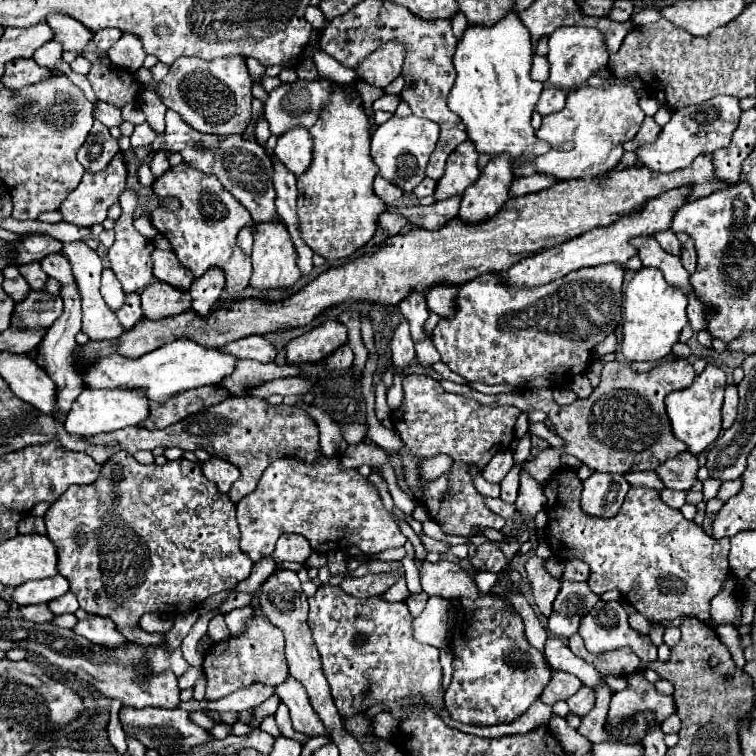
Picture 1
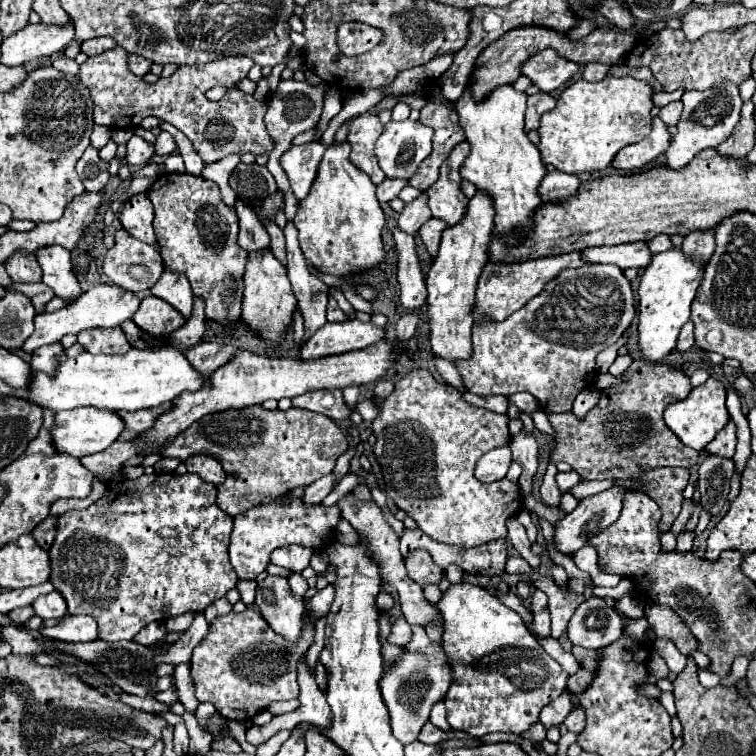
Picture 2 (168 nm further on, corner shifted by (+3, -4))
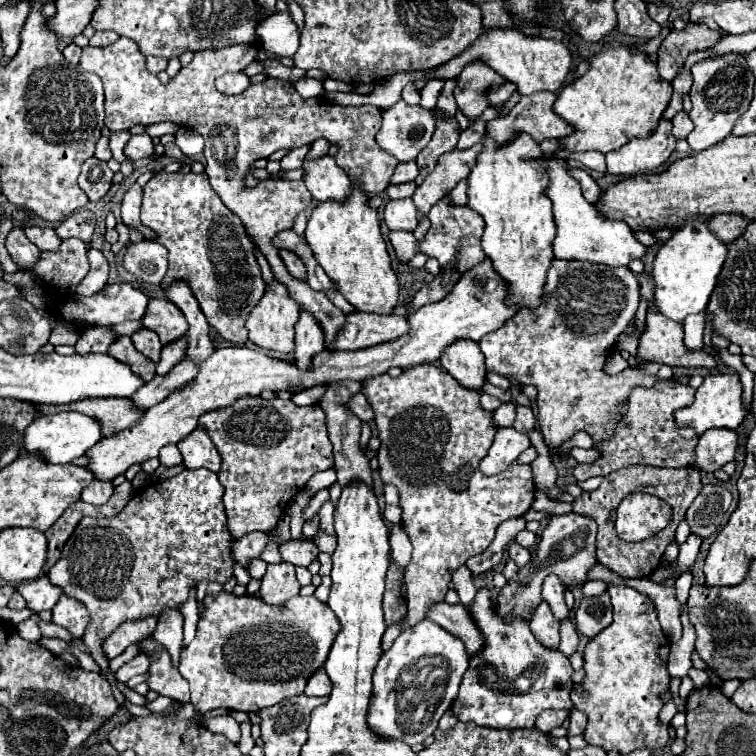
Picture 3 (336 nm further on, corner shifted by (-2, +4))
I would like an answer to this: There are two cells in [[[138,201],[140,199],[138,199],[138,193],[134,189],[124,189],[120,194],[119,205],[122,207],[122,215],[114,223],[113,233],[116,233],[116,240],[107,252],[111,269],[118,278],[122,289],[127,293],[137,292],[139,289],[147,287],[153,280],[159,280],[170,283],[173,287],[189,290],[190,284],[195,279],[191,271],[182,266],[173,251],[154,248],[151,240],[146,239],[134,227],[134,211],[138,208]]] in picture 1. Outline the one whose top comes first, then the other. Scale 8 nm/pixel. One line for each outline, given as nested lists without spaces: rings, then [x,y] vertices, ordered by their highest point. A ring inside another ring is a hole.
[[[124,189],[119,196],[119,205],[122,207],[121,214],[116,223],[114,223],[113,233],[116,233],[114,244],[108,250],[108,257],[114,275],[118,278],[122,289],[127,292],[137,292],[139,289],[147,287],[155,277],[153,275],[153,267],[151,263],[151,251],[153,251],[154,245],[151,240],[146,239],[138,232],[134,227],[134,211],[138,208],[140,199],[138,199],[138,193],[134,189]]]
[[[155,248],[151,251],[151,263],[155,280],[170,283],[173,287],[189,290],[195,279],[191,271],[182,266],[173,251]]]

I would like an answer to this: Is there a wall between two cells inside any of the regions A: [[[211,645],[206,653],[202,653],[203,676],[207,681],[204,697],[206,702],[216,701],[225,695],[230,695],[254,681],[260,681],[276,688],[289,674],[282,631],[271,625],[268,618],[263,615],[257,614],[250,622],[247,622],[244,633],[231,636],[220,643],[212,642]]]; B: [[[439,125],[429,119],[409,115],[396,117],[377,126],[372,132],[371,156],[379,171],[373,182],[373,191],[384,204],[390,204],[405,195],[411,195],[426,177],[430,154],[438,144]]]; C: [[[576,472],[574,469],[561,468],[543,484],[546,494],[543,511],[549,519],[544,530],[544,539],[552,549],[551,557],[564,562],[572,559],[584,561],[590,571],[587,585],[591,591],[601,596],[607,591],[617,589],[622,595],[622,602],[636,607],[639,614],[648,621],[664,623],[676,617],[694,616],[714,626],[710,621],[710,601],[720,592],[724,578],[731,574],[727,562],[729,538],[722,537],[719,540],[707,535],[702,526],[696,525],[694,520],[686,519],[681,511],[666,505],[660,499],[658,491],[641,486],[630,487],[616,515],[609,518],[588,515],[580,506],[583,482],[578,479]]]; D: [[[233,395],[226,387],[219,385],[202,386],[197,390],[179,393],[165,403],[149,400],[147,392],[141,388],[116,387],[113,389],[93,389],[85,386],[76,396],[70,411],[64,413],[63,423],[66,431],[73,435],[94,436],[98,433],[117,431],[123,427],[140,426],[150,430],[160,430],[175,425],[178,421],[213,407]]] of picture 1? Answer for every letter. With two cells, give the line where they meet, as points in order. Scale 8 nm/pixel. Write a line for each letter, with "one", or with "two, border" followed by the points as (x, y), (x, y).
A: one
B: two, border (378, 175), (389, 180), (403, 193)
C: one
D: two, border (149, 400), (149, 414), (139, 425)

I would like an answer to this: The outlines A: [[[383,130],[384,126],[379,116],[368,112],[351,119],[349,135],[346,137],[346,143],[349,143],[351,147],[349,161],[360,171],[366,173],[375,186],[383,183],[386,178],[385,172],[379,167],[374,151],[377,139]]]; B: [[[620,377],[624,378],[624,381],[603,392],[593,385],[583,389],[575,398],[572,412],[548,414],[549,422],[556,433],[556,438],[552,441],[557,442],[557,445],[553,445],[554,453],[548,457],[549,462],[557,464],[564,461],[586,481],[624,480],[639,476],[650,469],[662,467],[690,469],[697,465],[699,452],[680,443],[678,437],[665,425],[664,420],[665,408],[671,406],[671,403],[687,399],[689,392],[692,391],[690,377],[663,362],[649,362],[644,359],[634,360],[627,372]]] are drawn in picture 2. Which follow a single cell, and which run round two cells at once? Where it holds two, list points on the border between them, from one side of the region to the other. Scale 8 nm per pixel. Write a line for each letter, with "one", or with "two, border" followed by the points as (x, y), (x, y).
A: one
B: two, border (600, 392), (598, 403), (583, 418), (579, 420), (572, 411)

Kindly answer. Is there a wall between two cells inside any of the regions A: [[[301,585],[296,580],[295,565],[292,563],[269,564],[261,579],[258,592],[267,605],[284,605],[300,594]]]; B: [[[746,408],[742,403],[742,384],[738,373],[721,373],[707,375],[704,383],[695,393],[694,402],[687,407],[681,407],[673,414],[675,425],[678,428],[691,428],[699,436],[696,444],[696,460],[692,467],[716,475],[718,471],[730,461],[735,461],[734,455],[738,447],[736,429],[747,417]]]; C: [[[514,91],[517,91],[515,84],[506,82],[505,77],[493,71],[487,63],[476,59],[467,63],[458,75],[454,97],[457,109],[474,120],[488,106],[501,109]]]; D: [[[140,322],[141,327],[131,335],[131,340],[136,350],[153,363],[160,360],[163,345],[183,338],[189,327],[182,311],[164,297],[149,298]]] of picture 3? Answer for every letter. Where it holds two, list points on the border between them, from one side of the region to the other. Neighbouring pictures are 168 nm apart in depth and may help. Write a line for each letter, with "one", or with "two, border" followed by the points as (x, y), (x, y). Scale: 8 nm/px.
A: one
B: two, border (735, 430), (713, 427), (698, 435)
C: two, border (507, 82), (496, 86), (487, 95), (489, 105)
D: two, border (141, 326), (152, 330), (163, 344)

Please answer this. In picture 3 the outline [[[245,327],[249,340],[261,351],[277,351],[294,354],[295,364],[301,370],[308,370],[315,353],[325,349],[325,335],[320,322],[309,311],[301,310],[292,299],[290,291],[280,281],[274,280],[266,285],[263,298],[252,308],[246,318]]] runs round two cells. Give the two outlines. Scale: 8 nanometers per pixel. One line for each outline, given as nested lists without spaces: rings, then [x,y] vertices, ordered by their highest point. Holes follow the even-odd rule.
[[[274,280],[266,285],[263,298],[252,308],[246,318],[245,327],[249,340],[258,346],[261,351],[277,351],[278,353],[292,354],[295,350],[295,326],[299,321],[301,308],[290,291],[280,281]]]
[[[301,310],[295,326],[295,350],[293,356],[296,367],[308,370],[315,353],[325,349],[325,335],[320,322],[309,311]]]

